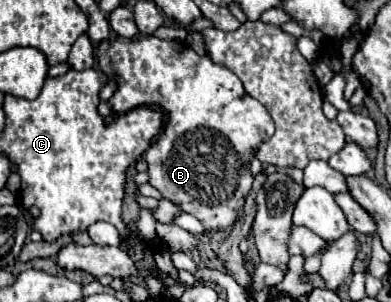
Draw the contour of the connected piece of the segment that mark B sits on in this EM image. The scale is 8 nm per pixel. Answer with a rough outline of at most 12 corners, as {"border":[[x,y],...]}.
{"border":[[183,42],[95,48],[111,112],[163,108],[149,184],[233,228],[275,134],[231,70]]}

